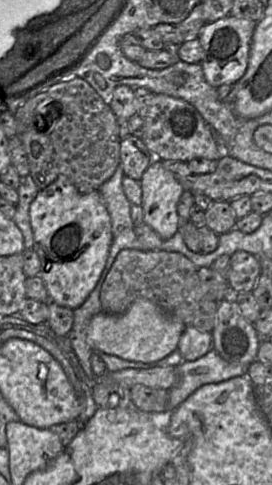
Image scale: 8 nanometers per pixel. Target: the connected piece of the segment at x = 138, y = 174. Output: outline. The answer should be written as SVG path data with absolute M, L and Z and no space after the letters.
M129 135L120 142L120 164L127 177L140 181L155 158L139 137Z

